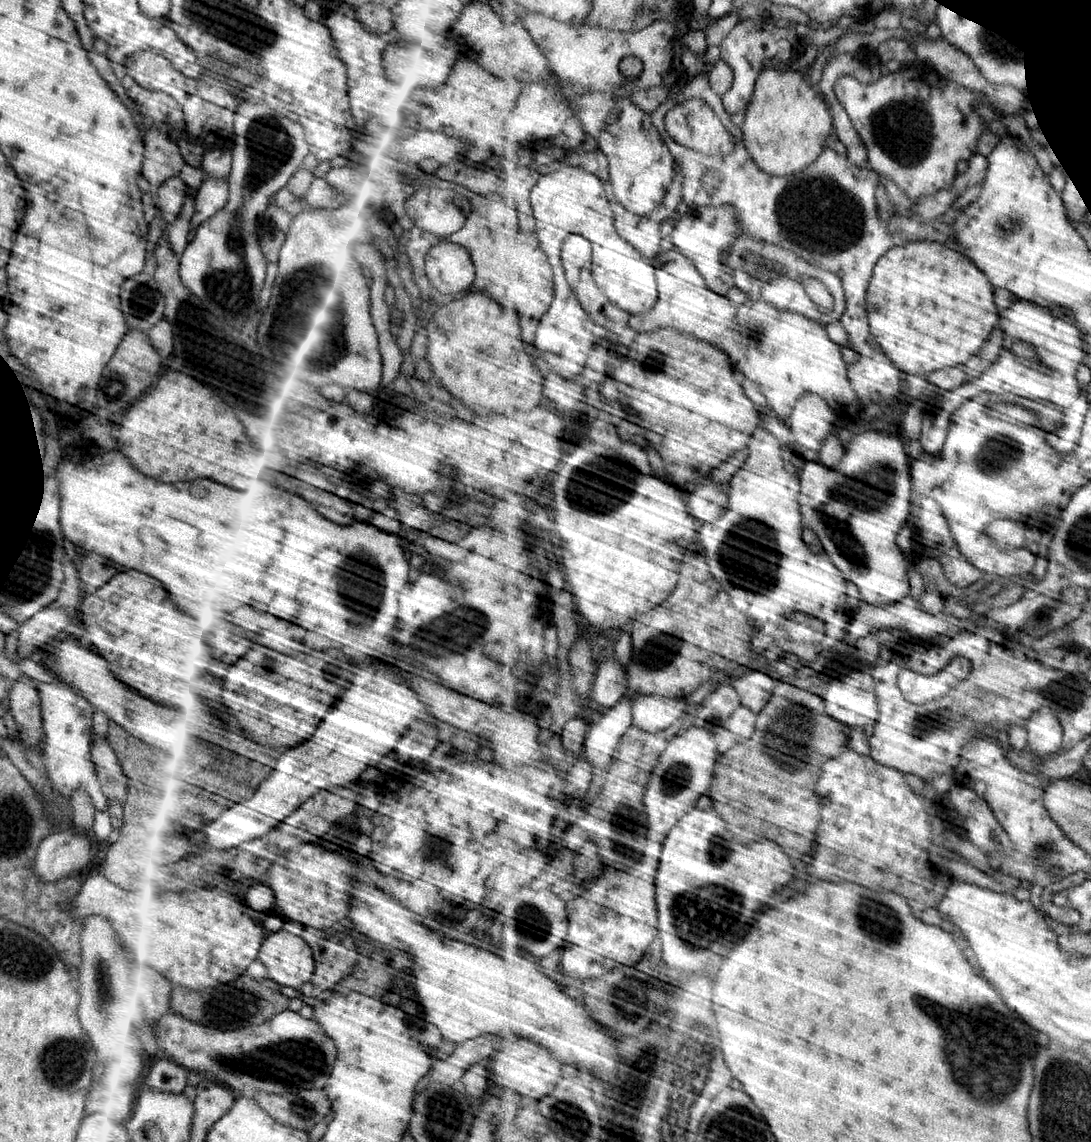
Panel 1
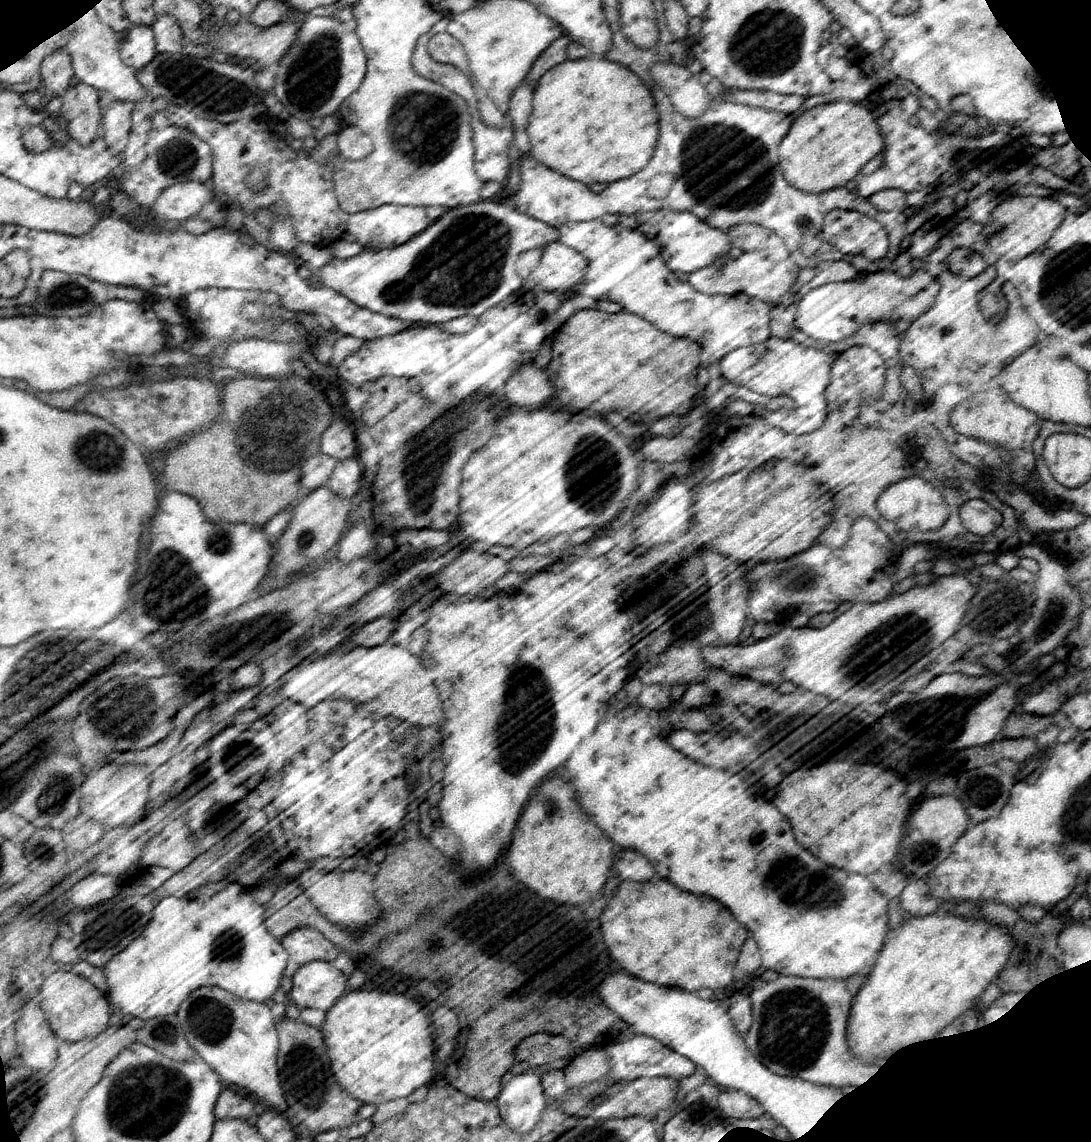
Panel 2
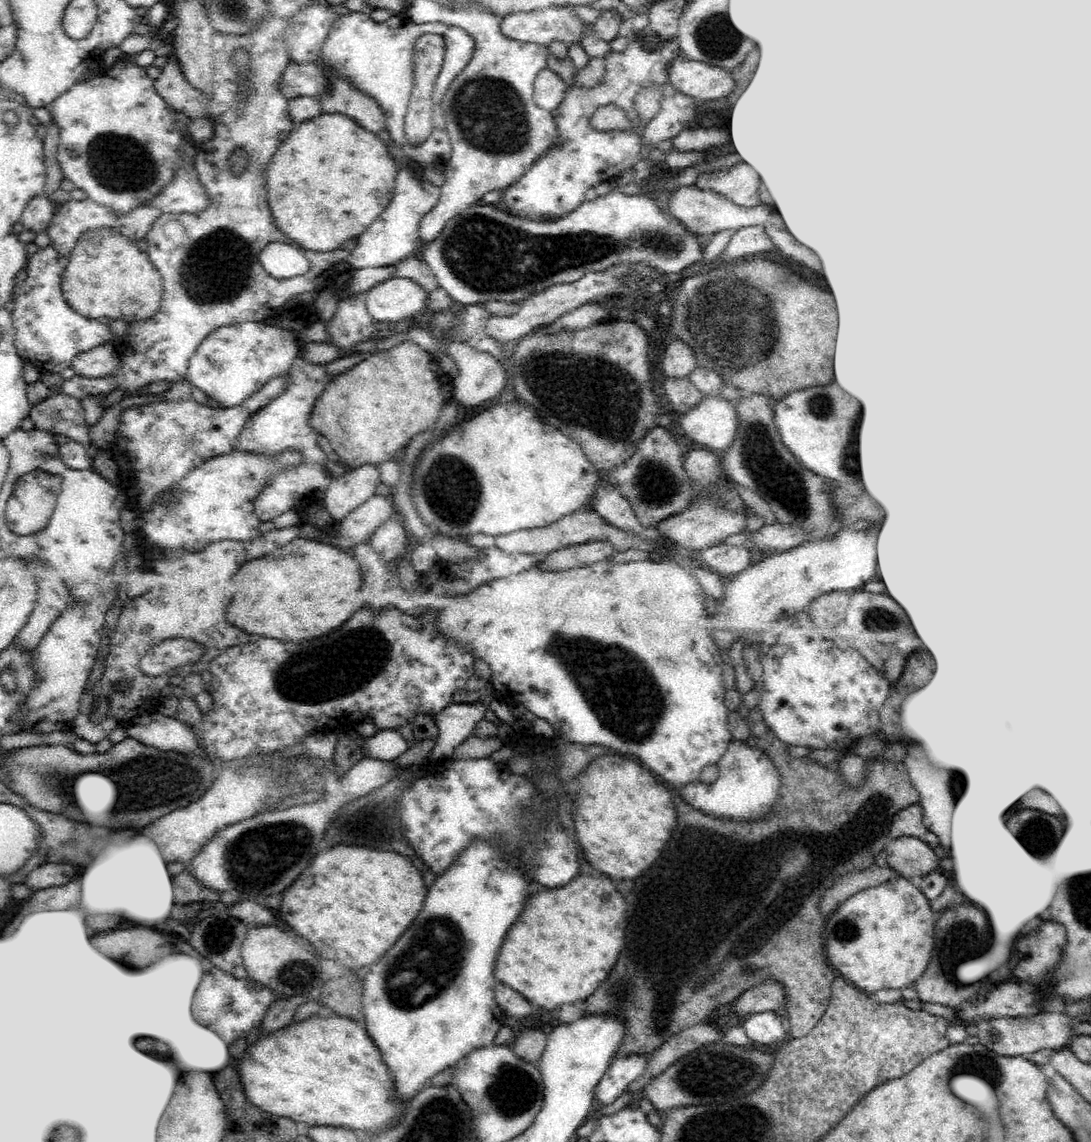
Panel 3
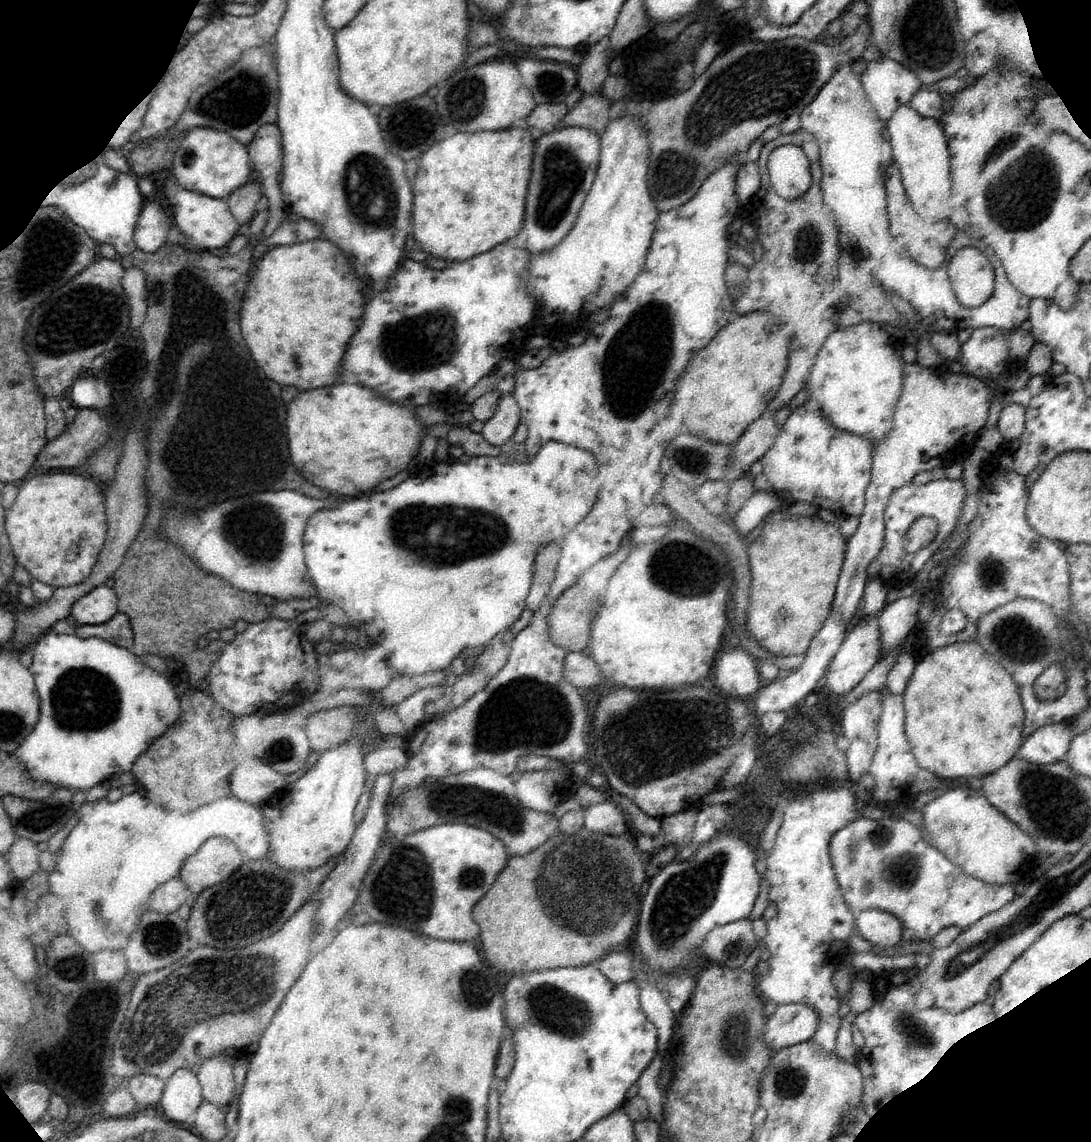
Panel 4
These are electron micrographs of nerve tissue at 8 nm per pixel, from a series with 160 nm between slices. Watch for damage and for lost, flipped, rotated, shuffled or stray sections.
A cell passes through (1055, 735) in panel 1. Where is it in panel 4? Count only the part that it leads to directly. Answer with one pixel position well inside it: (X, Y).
(790, 1026)

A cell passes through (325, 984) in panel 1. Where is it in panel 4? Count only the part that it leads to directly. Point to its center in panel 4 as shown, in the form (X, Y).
(116, 630)

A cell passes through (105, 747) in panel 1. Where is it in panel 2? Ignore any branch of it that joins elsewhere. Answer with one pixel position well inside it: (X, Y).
(541, 1050)

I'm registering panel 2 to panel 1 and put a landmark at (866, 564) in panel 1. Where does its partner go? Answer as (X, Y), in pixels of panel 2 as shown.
(396, 291)

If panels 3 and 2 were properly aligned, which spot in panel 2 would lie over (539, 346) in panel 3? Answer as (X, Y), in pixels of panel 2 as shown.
(461, 362)

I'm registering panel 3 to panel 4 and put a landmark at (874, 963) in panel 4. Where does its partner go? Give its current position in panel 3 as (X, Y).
(568, 60)

